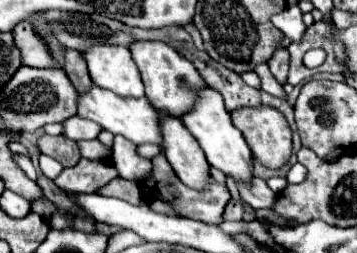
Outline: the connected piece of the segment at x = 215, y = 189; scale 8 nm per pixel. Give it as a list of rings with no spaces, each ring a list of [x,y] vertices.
[[[163,153],[153,157],[151,163],[153,163],[151,173],[145,179],[141,179],[141,189],[143,189],[145,201],[149,201],[149,203],[151,201],[163,201],[163,203],[171,205],[177,215],[187,217],[187,219],[197,219],[197,221],[205,221],[205,223],[213,223],[213,225],[219,225],[223,221],[225,205],[231,199],[231,193],[229,193],[227,185],[217,183],[213,177],[209,177],[205,189],[203,191],[195,191],[195,189],[187,187],[185,183],[181,183],[181,179],[173,173],[173,169],[171,169],[171,165],[169,165],[169,161],[165,159]]]

